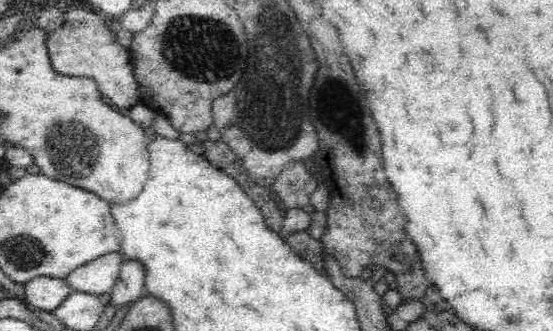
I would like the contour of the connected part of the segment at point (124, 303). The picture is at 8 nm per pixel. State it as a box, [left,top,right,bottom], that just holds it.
[111,260,145,309]

